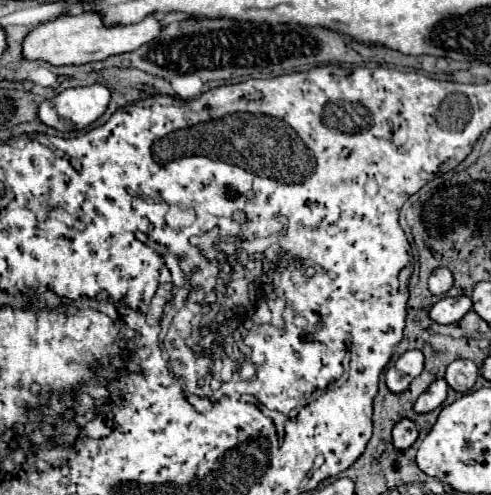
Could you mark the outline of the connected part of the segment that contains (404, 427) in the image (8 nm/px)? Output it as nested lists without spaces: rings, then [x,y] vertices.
[[[402,419],[394,425],[394,431],[392,431],[392,439],[394,439],[394,447],[404,451],[408,449],[416,439],[418,439],[418,431],[416,431],[416,425],[414,421],[410,419]]]

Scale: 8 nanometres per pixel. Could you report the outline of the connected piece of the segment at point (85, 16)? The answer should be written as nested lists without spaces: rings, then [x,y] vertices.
[[[82,11],[78,15],[62,15],[56,21],[48,21],[32,29],[22,41],[22,57],[28,61],[46,61],[50,65],[84,65],[108,59],[112,55],[136,51],[140,45],[152,41],[160,33],[160,23],[154,15],[148,15],[140,23],[122,27],[102,27],[102,19],[94,11]]]

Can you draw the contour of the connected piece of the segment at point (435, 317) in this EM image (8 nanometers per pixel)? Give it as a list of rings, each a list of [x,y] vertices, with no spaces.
[[[464,295],[460,297],[444,297],[430,309],[430,319],[440,325],[450,325],[460,321],[472,307],[472,301]]]

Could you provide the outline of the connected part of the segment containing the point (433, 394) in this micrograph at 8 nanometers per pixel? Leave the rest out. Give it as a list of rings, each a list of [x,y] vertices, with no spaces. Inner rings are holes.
[[[444,379],[434,381],[414,403],[414,411],[416,413],[428,413],[432,409],[436,409],[438,405],[442,405],[446,401],[446,391],[448,391],[448,383]]]

